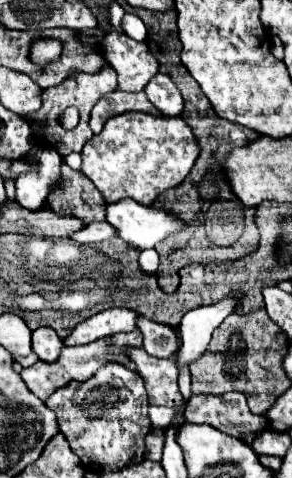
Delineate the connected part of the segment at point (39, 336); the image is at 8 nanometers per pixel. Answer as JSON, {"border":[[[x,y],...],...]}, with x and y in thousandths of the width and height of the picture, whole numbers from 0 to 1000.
{"border":[[[140,682],[113,695],[113,736],[154,753],[154,757],[182,757],[188,749],[202,749],[202,736],[216,728],[216,711],[188,699],[182,686],[168,682]]]}

